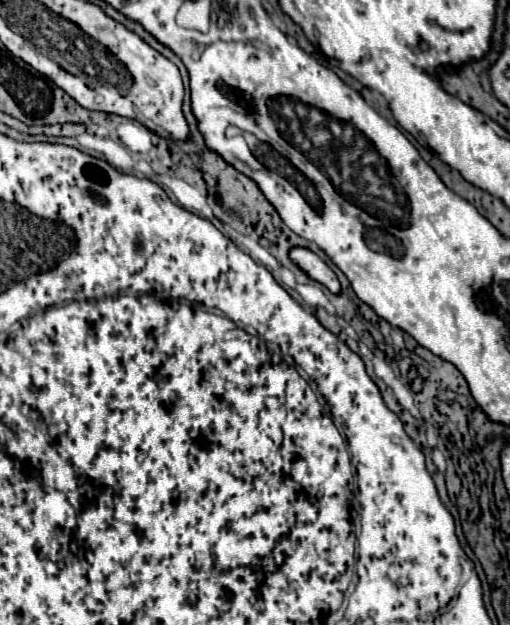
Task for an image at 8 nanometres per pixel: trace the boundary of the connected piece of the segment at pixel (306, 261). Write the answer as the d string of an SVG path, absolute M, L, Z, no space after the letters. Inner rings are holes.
M294 247L294 251L290 251L290 259L314 281L318 281L320 285L328 287L332 293L340 293L340 283L338 277L334 275L334 271L318 257L314 255L310 249L306 247Z

